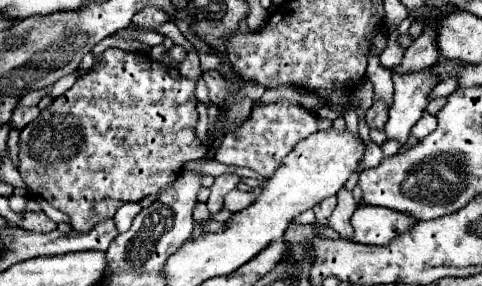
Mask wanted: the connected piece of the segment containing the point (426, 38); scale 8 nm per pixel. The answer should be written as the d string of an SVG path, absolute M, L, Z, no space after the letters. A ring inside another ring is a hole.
M426 28L414 42L412 46L406 50L404 54L404 60L398 68L394 70L402 70L402 72L408 72L408 70L422 70L422 68L428 68L432 64L438 62L440 58L440 50L436 48L436 44L432 44L432 28Z

